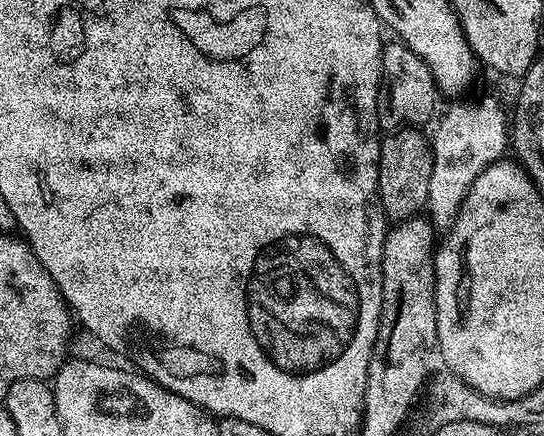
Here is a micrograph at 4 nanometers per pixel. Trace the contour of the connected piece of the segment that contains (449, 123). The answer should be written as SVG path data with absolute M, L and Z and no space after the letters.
M492 96L481 100L460 100L452 104L439 117L436 133L431 133L430 143L434 170L430 174L427 219L437 230L452 228L464 205L468 192L476 179L491 164L505 159L510 148L510 116Z

